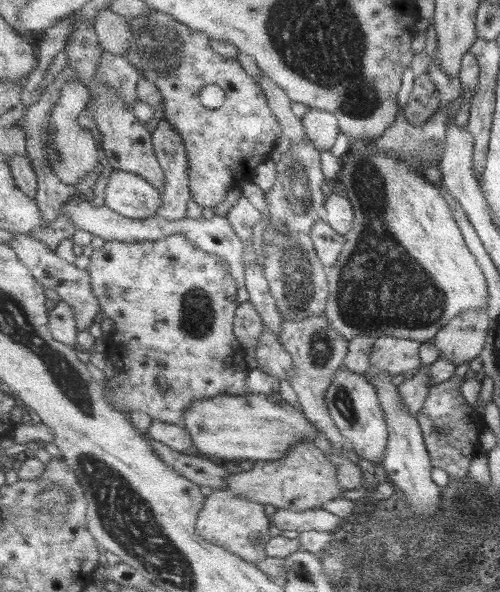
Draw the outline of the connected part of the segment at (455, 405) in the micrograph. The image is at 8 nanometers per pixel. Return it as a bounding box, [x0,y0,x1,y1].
[414,376,483,480]

